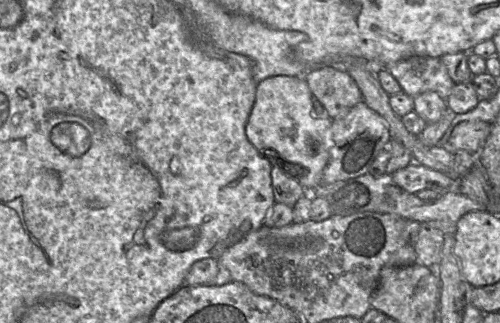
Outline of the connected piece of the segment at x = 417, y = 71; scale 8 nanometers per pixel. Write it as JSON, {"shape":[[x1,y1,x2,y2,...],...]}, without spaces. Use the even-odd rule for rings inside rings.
{"shape":[[412,56,384,67,396,78,403,92,411,97,433,91,447,100,455,86,438,57]]}

